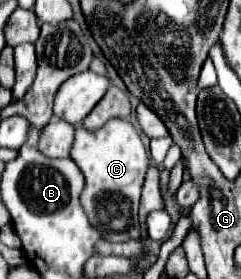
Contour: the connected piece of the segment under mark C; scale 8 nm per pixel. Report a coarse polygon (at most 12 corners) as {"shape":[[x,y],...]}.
{"shape":[[131,122],[75,126],[81,206],[109,242],[139,240],[149,156]]}

